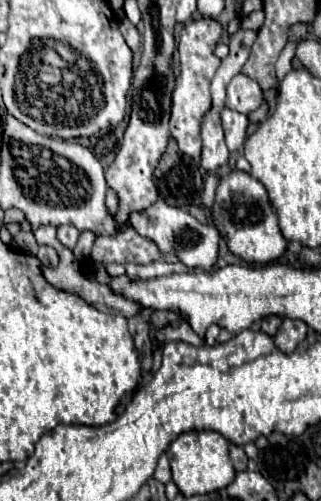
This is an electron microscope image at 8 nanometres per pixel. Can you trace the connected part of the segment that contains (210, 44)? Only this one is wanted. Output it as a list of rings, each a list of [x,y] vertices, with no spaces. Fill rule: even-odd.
[[[200,18],[184,26],[180,42],[178,42],[178,52],[180,52],[180,64],[182,70],[176,78],[176,88],[172,96],[172,120],[170,120],[170,130],[176,136],[180,152],[192,156],[194,160],[200,158],[200,122],[206,110],[210,108],[210,80],[214,78],[220,60],[214,56],[214,46],[218,44],[218,38],[222,34],[222,26],[216,20],[210,18]]]

